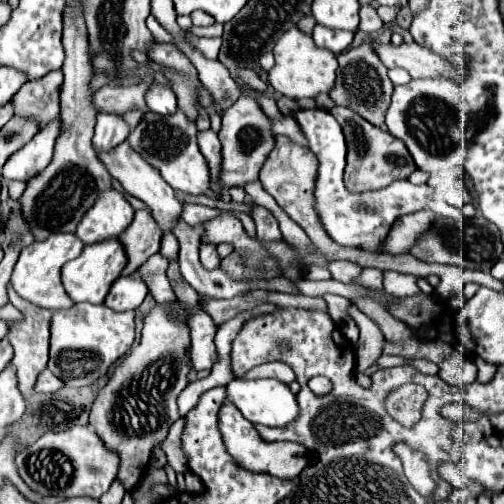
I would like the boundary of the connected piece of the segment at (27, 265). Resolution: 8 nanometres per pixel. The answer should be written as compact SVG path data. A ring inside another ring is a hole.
M53 233L49 235L49 239L39 241L39 243L31 243L29 247L25 247L19 255L19 261L15 263L13 269L13 277L11 277L11 285L13 289L27 301L31 301L33 305L57 311L57 309L69 309L73 305L73 301L69 299L69 295L65 293L63 285L61 285L61 267L79 257L83 251L83 243L77 239L77 235L73 233Z

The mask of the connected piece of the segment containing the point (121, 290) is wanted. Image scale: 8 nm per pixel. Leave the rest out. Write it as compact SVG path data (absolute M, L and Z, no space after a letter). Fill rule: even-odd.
M119 277L105 299L105 305L113 311L129 311L137 309L147 295L147 285L141 279L133 277Z

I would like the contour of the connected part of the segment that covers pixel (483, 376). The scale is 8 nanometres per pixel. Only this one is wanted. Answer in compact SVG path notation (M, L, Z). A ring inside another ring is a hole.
M475 359L475 363L477 363L477 369L479 369L479 375L477 375L477 381L489 381L493 375L495 375L495 371L497 371L497 367L495 365L489 365L489 363L485 363L483 359Z

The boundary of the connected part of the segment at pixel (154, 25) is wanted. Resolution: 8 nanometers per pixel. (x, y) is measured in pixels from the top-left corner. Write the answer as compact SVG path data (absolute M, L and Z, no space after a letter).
M149 15L149 19L147 19L147 27L149 27L149 31L153 33L155 41L159 41L159 43L167 43L167 41L171 39L171 35L167 35L167 31L157 23L157 19L153 19L153 15Z

